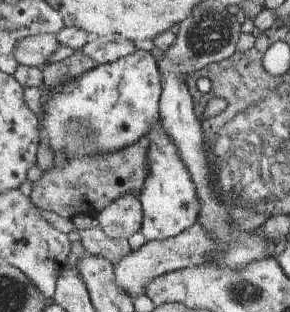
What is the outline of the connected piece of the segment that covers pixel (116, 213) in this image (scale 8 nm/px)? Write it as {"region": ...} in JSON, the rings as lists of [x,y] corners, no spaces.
{"region":[[[127,194],[98,213],[99,226],[111,238],[131,238],[142,229],[144,208],[139,196]]]}

